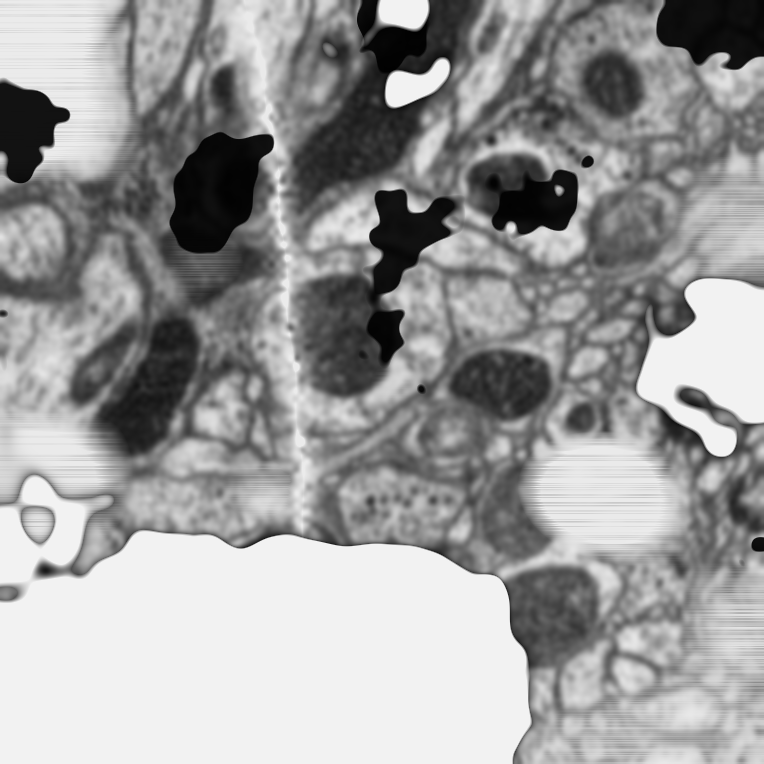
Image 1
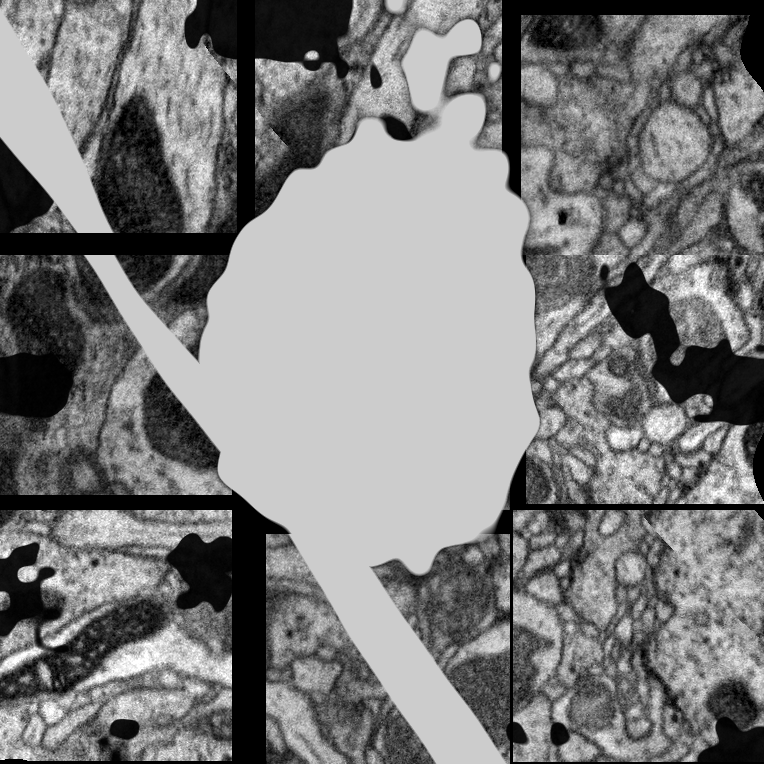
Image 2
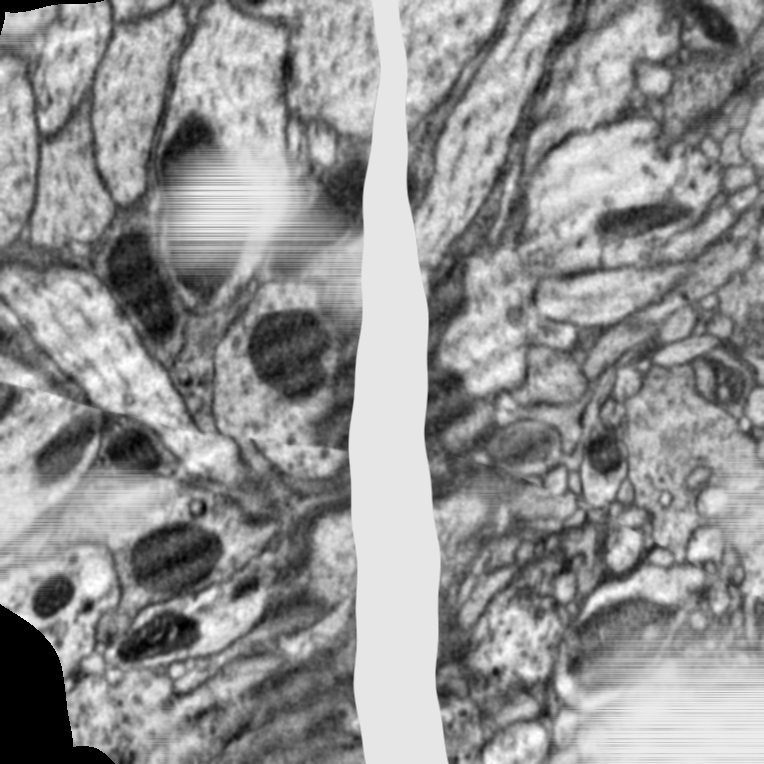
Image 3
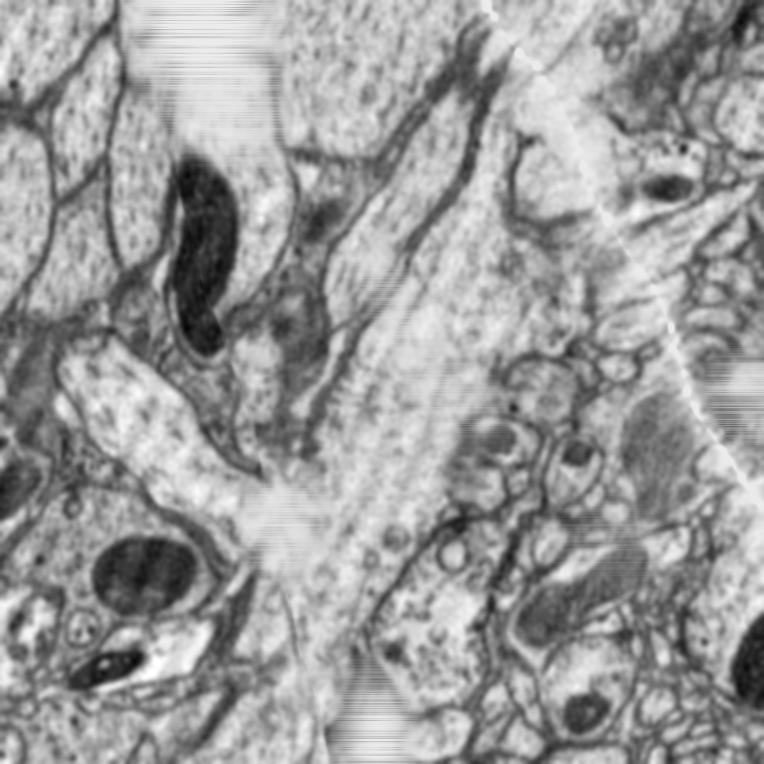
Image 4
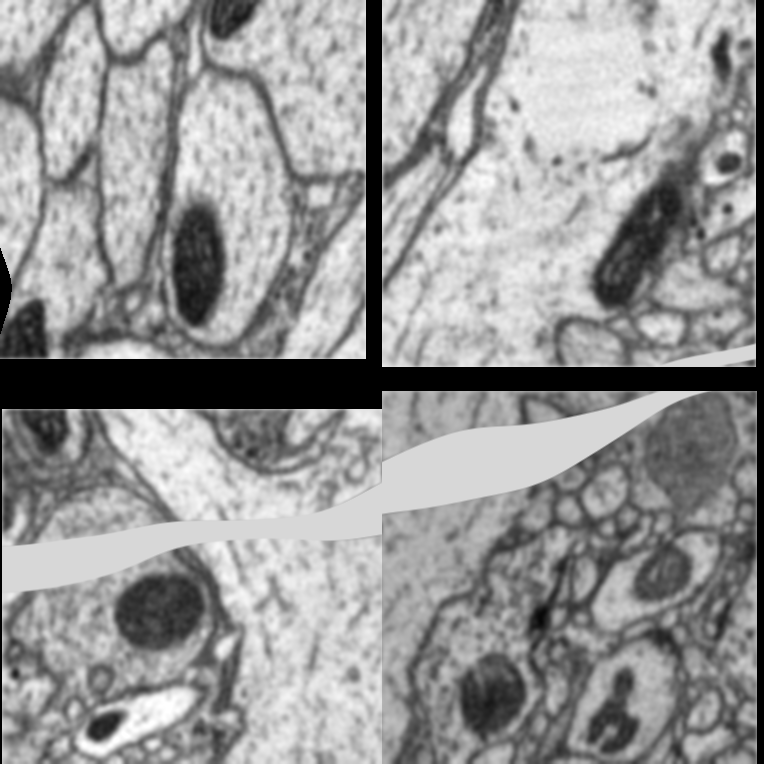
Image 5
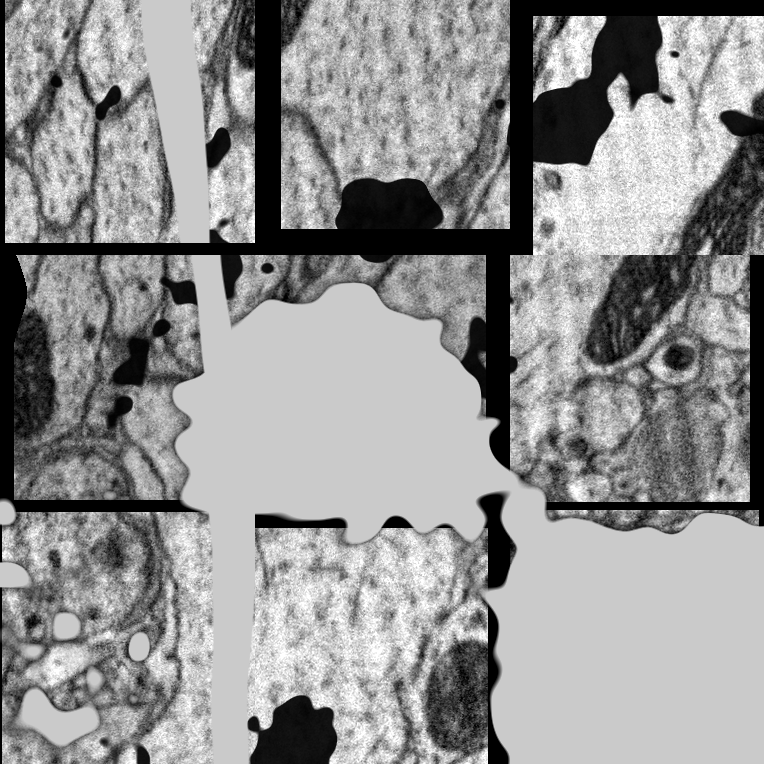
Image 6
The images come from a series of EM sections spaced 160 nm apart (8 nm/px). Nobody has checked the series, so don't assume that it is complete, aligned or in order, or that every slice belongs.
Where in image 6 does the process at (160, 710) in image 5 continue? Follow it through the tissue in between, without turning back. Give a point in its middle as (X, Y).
(65, 658)

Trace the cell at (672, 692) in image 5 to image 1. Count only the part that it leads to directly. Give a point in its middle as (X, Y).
(581, 688)

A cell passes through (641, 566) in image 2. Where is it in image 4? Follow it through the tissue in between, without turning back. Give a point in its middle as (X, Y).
(591, 580)

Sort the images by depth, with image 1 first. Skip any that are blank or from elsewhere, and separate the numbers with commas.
1, 2, 3, 4, 5, 6

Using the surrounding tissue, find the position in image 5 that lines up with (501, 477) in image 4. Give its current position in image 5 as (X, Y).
(530, 504)

